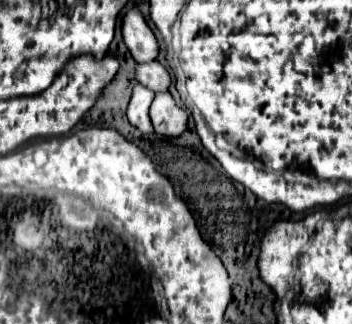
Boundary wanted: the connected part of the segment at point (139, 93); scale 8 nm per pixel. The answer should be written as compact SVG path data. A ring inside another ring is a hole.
M136 84L134 90L132 90L130 104L128 104L128 120L130 120L130 124L136 126L144 134L154 132L154 128L150 124L150 118L148 118L148 108L152 104L152 98L154 98L152 90L144 88L142 84Z

